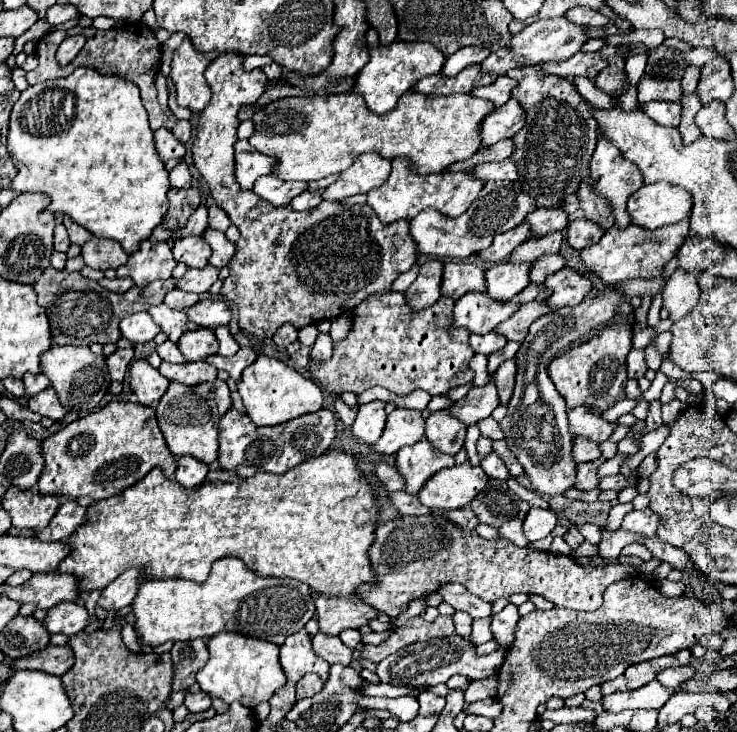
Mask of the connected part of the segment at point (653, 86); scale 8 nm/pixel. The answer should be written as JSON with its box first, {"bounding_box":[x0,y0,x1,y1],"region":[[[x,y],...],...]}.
{"bounding_box":[638,76,682,104],"region":[[[642,76],[638,82],[638,100],[640,104],[660,100],[660,102],[680,102],[682,90],[680,82],[676,80],[654,80],[648,76]]]}

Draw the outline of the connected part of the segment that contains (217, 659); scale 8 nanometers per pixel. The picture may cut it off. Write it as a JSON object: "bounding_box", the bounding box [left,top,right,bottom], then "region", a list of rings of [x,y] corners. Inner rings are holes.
{"bounding_box":[198,632,286,708],"region":[[[220,632],[220,636],[212,636],[208,640],[210,660],[198,672],[198,686],[210,696],[220,698],[226,704],[240,702],[242,706],[254,708],[260,702],[268,702],[276,690],[286,684],[286,676],[278,662],[278,646],[266,640],[240,636],[234,632]]]}

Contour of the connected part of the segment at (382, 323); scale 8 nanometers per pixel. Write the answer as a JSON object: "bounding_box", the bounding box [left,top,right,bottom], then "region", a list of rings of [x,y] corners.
{"bounding_box":[308,290,474,396],"region":[[[390,290],[384,294],[368,296],[360,306],[354,308],[352,330],[348,332],[342,344],[334,344],[332,358],[326,362],[310,362],[308,370],[312,378],[320,382],[320,386],[324,386],[330,394],[338,394],[338,396],[344,392],[354,392],[356,396],[360,396],[372,386],[382,386],[398,396],[404,396],[416,388],[422,388],[434,396],[434,394],[444,394],[450,388],[468,384],[474,378],[474,372],[468,366],[474,352],[470,352],[468,332],[454,332],[454,336],[446,332],[446,328],[450,328],[452,308],[454,308],[454,300],[444,298],[444,296],[436,304],[422,308],[422,310],[414,310],[406,302],[404,292]]]}

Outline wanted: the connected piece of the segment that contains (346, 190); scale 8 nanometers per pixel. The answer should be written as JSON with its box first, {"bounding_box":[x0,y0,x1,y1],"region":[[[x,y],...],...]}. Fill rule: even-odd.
{"bounding_box":[322,152,392,200],"region":[[[372,152],[360,154],[354,160],[354,164],[346,168],[340,174],[340,178],[322,192],[322,198],[324,200],[342,200],[354,194],[366,194],[372,188],[382,186],[390,170],[392,170],[390,160],[378,154],[372,154]]]}

